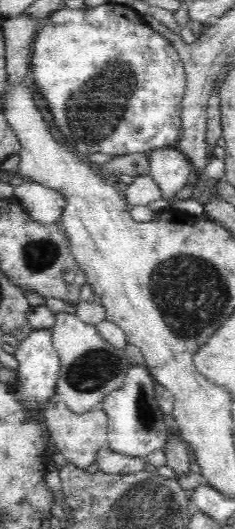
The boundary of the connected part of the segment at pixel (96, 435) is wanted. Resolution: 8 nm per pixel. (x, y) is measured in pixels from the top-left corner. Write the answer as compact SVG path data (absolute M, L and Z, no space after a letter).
M55 398L48 400L46 406L42 409L41 420L44 420L49 430L49 437L55 443L59 453L64 456L67 462L71 462L76 467L85 469L95 462L96 451L100 446L104 446L107 441L107 414L96 407L76 414L70 410L64 403Z

